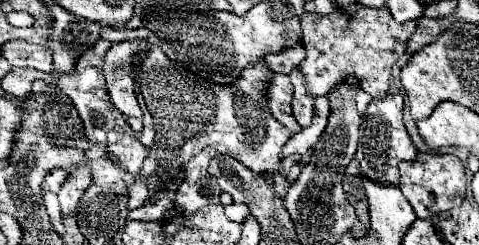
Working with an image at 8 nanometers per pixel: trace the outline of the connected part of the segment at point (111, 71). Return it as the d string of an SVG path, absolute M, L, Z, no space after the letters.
M147 39L125 41L113 45L105 55L103 75L109 101L127 117L141 117L141 107L133 91L133 61L147 45Z

